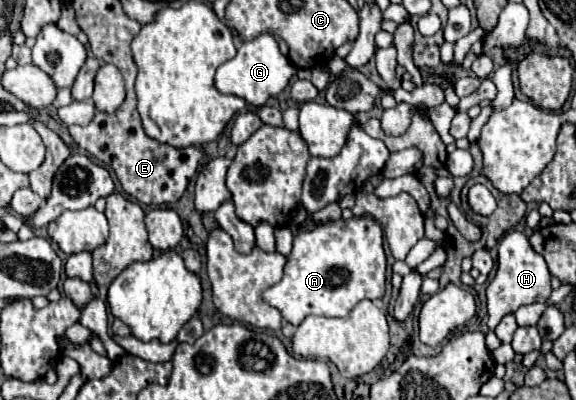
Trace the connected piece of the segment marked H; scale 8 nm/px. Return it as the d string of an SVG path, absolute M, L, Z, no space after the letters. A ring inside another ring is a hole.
M509 231L501 237L497 261L499 261L499 269L487 287L487 309L489 309L487 326L491 331L494 331L503 315L517 311L521 305L547 301L551 293L547 263L539 253L533 251L529 239L521 231Z

